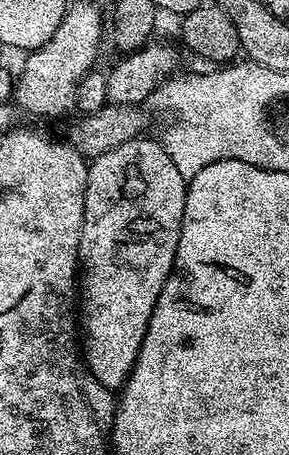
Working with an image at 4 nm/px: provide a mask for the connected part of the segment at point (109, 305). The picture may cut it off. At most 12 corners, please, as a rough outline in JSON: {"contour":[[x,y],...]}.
{"contour":[[148,136],[89,162],[83,366],[125,385],[187,179]]}

